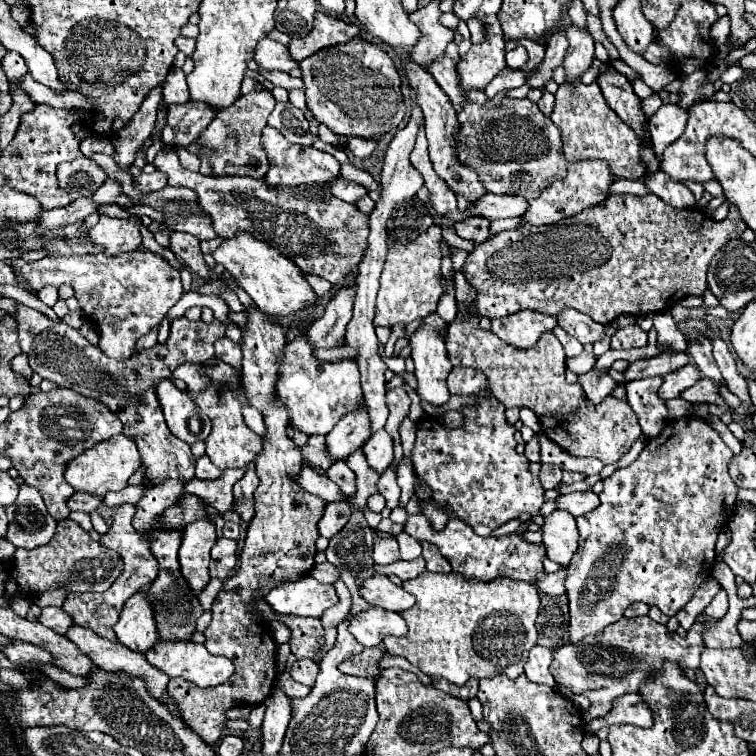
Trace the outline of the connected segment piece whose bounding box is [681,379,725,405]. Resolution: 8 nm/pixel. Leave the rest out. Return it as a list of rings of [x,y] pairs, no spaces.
[[[701,379],[697,385],[687,387],[681,397],[689,403],[697,403],[697,401],[707,401],[707,403],[717,403],[717,405],[725,405],[723,399],[717,395],[717,385],[711,383],[709,379]]]

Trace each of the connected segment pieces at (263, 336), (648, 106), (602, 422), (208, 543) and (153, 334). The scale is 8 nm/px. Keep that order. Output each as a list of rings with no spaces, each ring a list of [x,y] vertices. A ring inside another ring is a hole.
[[[249,309],[249,323],[243,327],[243,369],[241,369],[241,385],[243,391],[249,399],[249,403],[253,407],[257,407],[263,413],[265,419],[265,427],[267,433],[263,437],[263,451],[261,455],[257,455],[257,459],[253,459],[255,467],[257,467],[257,477],[259,477],[259,487],[253,495],[255,499],[255,517],[249,523],[247,529],[247,539],[245,539],[245,547],[241,551],[241,565],[235,571],[233,577],[229,577],[223,585],[223,591],[217,595],[215,603],[213,603],[213,619],[209,623],[209,627],[205,629],[205,647],[211,649],[211,653],[219,653],[225,657],[231,657],[233,665],[235,665],[235,675],[225,681],[219,687],[209,687],[209,689],[199,689],[192,683],[187,684],[180,678],[170,679],[167,685],[167,693],[169,697],[173,697],[173,703],[179,709],[181,719],[197,733],[201,735],[201,739],[207,745],[215,745],[223,731],[225,731],[225,723],[227,719],[227,711],[237,707],[237,705],[259,705],[263,703],[269,693],[273,691],[275,679],[277,679],[277,643],[271,637],[269,629],[263,623],[263,613],[257,609],[257,601],[265,601],[267,591],[271,591],[277,585],[289,583],[289,581],[297,581],[299,577],[307,575],[311,571],[311,567],[315,565],[313,557],[317,553],[315,549],[315,541],[319,537],[317,531],[317,521],[323,515],[323,507],[325,501],[315,497],[315,495],[307,495],[305,489],[301,489],[301,485],[294,479],[295,475],[302,467],[303,458],[299,448],[292,439],[286,434],[289,425],[288,413],[285,411],[285,403],[281,403],[281,399],[277,399],[277,367],[281,365],[281,351],[285,351],[285,333],[281,329],[281,325],[275,325],[267,319],[267,315],[263,315],[259,309]]]
[[[653,93],[651,97],[647,97],[647,99],[643,99],[643,111],[645,111],[645,115],[647,115],[647,119],[661,107],[661,97],[659,97],[659,93]]]
[[[461,269],[455,271],[455,297],[457,297],[458,312],[455,321],[449,325],[449,333],[447,333],[447,353],[449,353],[449,359],[453,365],[473,367],[473,369],[481,371],[489,379],[491,393],[505,407],[529,407],[531,411],[535,411],[543,425],[543,433],[549,439],[553,439],[557,445],[561,445],[565,451],[569,451],[571,455],[597,457],[609,465],[609,463],[617,463],[631,449],[631,445],[641,435],[641,427],[639,427],[637,417],[635,417],[633,409],[629,407],[629,403],[625,399],[607,397],[603,403],[593,405],[583,395],[583,389],[579,383],[569,385],[565,381],[565,351],[553,333],[541,335],[537,345],[531,349],[515,349],[515,347],[503,343],[491,331],[481,331],[479,329],[481,317],[472,315],[468,310],[470,304],[473,304],[477,299],[476,291],[469,283],[465,283],[465,275],[461,275]]]
[[[195,521],[185,527],[183,543],[179,549],[181,575],[189,583],[191,591],[199,595],[209,583],[209,551],[217,541],[215,525],[211,521]]]
[[[153,327],[147,335],[143,335],[143,337],[137,341],[135,355],[141,353],[141,351],[145,351],[145,349],[149,349],[149,347],[153,347],[153,345],[157,345],[157,327]]]

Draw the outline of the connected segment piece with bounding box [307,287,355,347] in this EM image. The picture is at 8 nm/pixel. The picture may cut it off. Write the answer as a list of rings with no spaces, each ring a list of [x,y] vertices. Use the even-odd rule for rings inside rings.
[[[353,287],[339,289],[329,301],[321,319],[307,329],[307,343],[313,347],[339,347],[345,339],[345,327],[353,311]]]

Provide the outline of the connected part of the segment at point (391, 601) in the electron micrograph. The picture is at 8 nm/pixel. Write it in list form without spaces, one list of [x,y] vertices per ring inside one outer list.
[[[375,575],[373,579],[367,579],[361,585],[361,595],[375,607],[383,607],[389,611],[405,611],[409,607],[413,607],[415,599],[413,595],[409,595],[403,587],[395,585],[389,577],[385,575]]]

